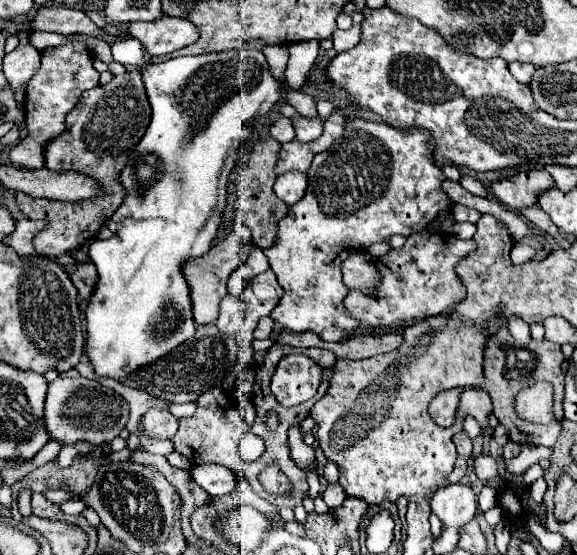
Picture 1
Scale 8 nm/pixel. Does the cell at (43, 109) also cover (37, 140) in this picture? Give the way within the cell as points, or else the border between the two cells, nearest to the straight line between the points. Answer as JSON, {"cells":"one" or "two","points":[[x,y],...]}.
{"cells":"one","points":[[44,125]]}

